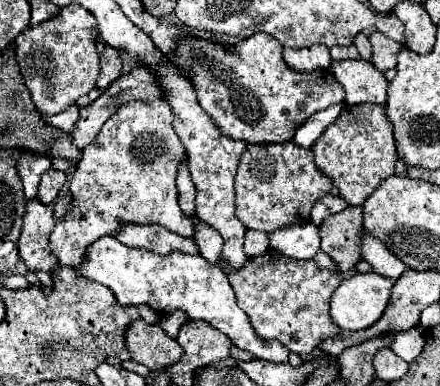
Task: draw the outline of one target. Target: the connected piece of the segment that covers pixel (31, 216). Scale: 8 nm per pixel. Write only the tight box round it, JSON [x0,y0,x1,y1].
[19,199,59,273]

